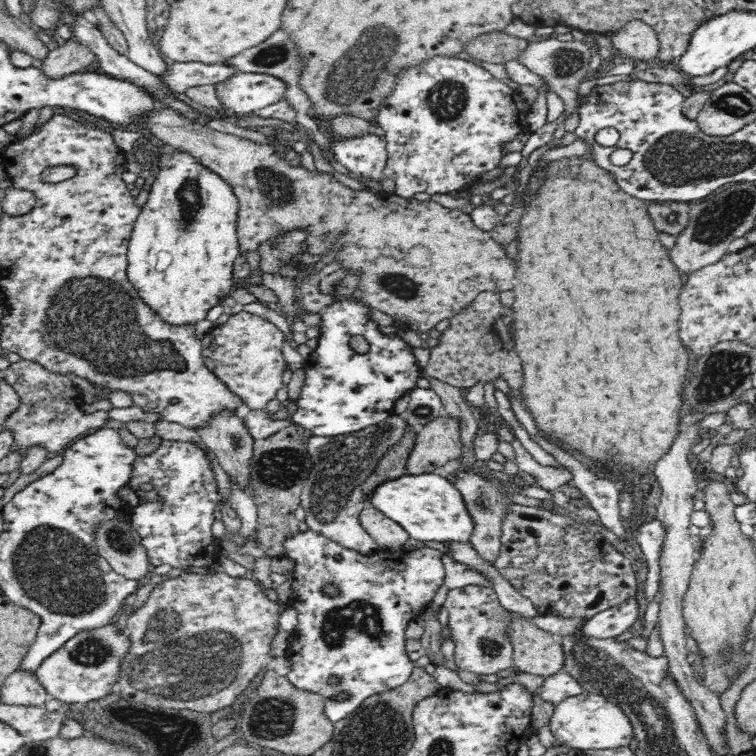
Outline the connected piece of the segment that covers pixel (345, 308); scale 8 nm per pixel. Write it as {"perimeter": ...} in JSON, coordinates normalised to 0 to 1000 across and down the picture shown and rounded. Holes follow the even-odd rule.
{"perimeter":[[[458,397],[455,402],[437,405],[431,415],[426,418],[421,456],[401,479],[403,507],[397,516],[396,526],[390,529],[394,541],[382,550],[386,561],[393,562],[398,569],[410,569],[415,577],[466,574],[513,554],[519,550],[519,542],[522,541],[524,529],[534,524],[540,516],[546,516],[548,505],[554,497],[544,459],[540,459],[525,442],[511,444],[505,439],[497,439],[497,431],[481,415],[484,415],[484,407]],[[466,444],[481,444],[489,455],[488,466],[471,467],[463,459]]]}

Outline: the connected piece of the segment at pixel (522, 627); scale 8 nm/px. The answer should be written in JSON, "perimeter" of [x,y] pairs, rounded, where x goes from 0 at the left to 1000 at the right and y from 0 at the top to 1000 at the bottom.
{"perimeter":[[[681,812],[675,820],[669,836],[680,856],[681,884],[721,899],[738,893],[747,884],[746,861],[739,847],[685,816]]]}

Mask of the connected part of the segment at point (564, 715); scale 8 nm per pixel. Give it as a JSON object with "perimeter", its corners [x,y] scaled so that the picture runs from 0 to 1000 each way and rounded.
{"perimeter":[[[778,915],[751,921],[734,931],[726,951],[726,964],[735,978],[735,984],[769,993],[831,987],[835,976],[840,974],[832,948],[819,934],[796,919]]]}

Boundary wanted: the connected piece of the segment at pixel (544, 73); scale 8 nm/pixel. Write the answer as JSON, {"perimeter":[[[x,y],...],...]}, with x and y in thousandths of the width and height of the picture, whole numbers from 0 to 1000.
{"perimeter":[[[731,46],[713,56],[700,56],[698,61],[681,77],[681,81],[698,89],[701,95],[714,99],[717,106],[722,107],[726,119],[745,132],[743,153],[749,153],[751,157],[759,151],[766,131],[762,112],[774,103],[780,91],[780,67],[775,58],[761,53],[746,57]]]}

